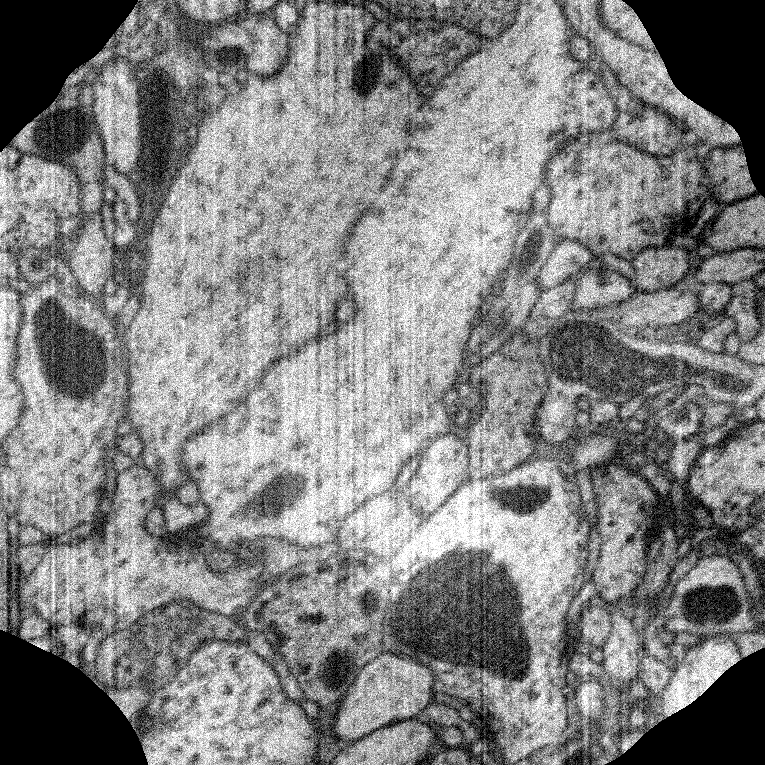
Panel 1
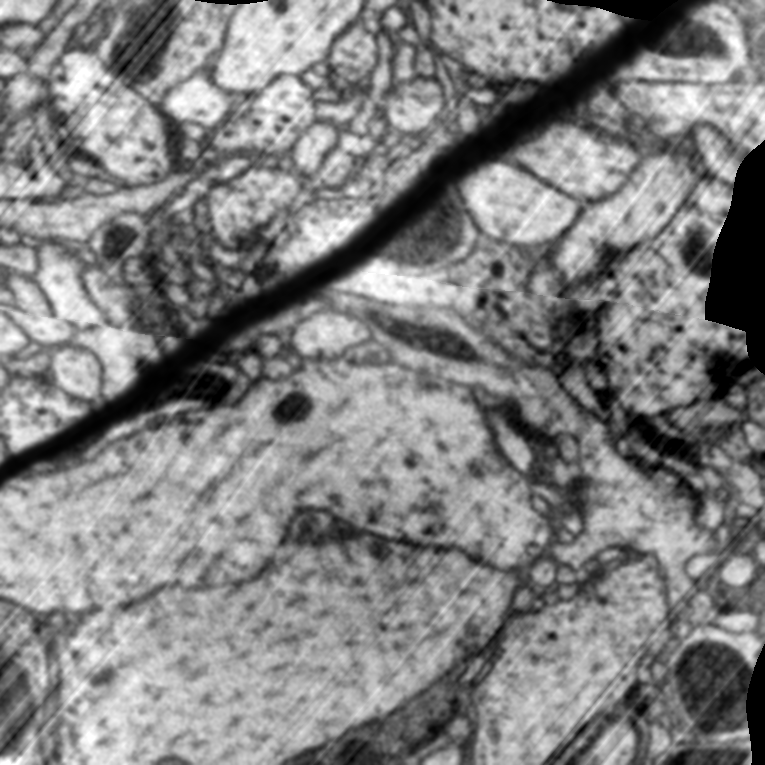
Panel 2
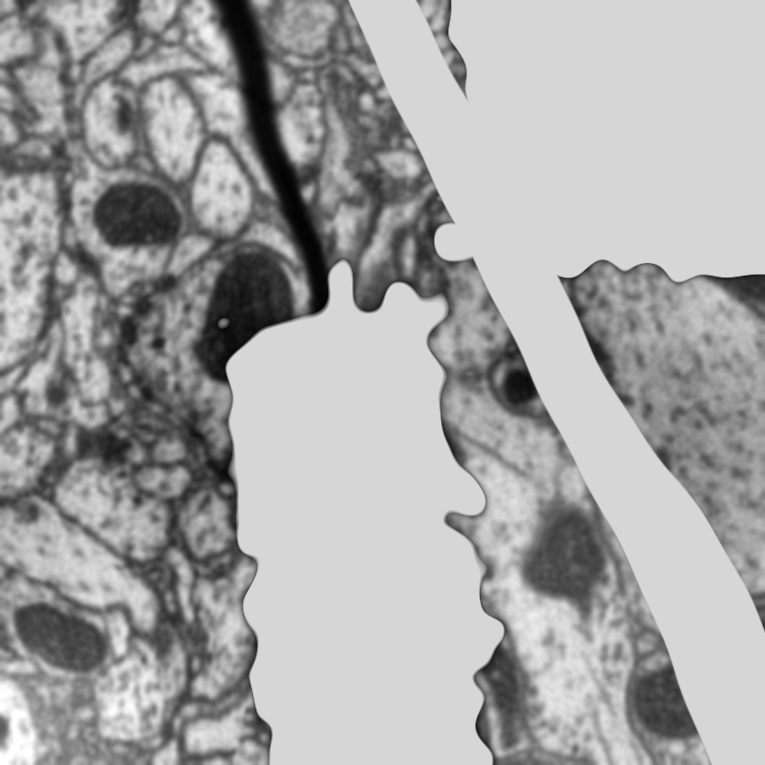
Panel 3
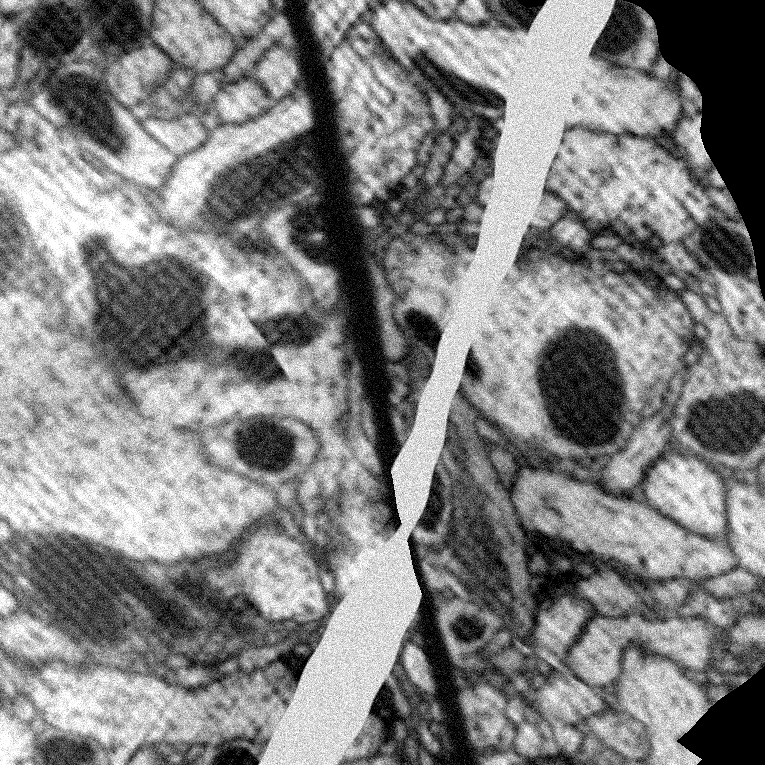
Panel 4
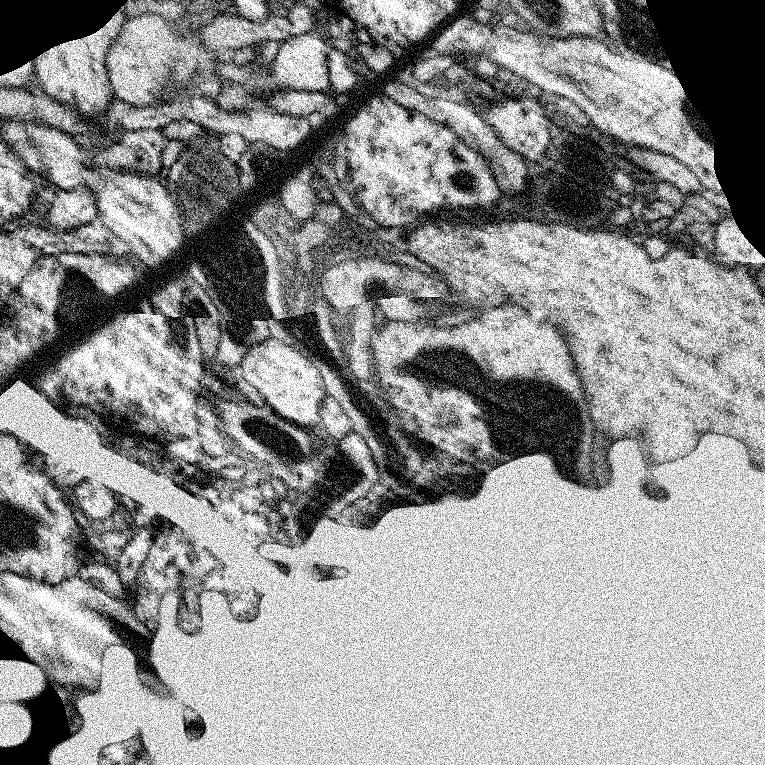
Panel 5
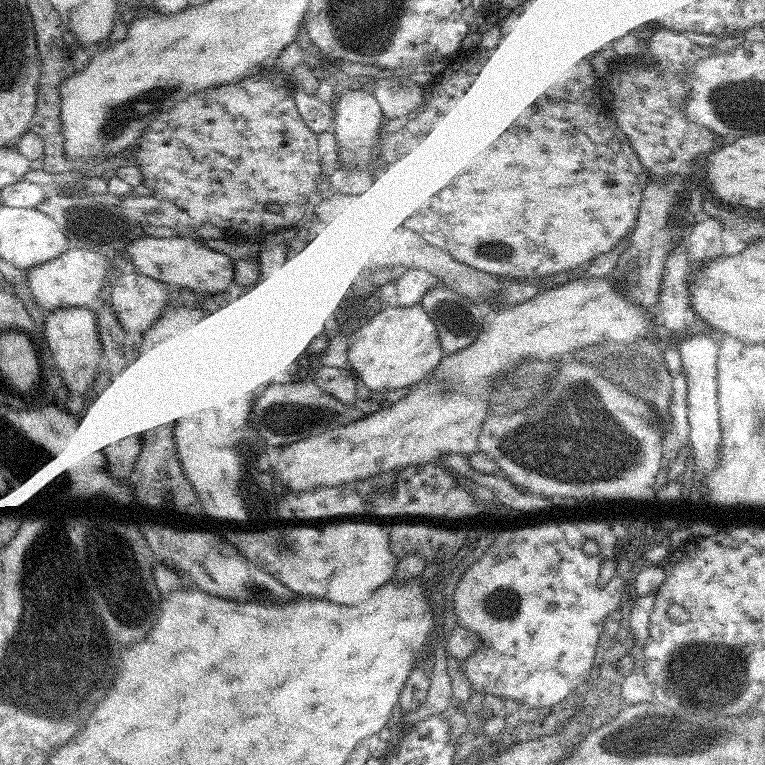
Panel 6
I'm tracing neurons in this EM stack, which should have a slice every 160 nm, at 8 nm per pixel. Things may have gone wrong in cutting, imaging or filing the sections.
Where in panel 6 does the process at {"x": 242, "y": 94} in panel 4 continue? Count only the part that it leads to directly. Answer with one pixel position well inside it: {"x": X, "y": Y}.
{"x": 137, "y": 300}

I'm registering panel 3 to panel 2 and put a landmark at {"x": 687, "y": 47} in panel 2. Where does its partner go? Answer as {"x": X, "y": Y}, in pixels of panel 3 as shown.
{"x": 48, "y": 67}

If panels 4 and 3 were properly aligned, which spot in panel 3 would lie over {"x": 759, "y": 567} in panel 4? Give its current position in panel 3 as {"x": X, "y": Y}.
{"x": 191, "y": 70}

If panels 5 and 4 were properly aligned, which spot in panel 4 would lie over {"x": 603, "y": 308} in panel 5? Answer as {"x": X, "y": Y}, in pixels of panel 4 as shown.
{"x": 77, "y": 440}

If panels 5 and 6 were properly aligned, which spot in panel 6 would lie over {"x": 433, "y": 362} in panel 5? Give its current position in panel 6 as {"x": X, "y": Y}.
{"x": 374, "y": 498}

